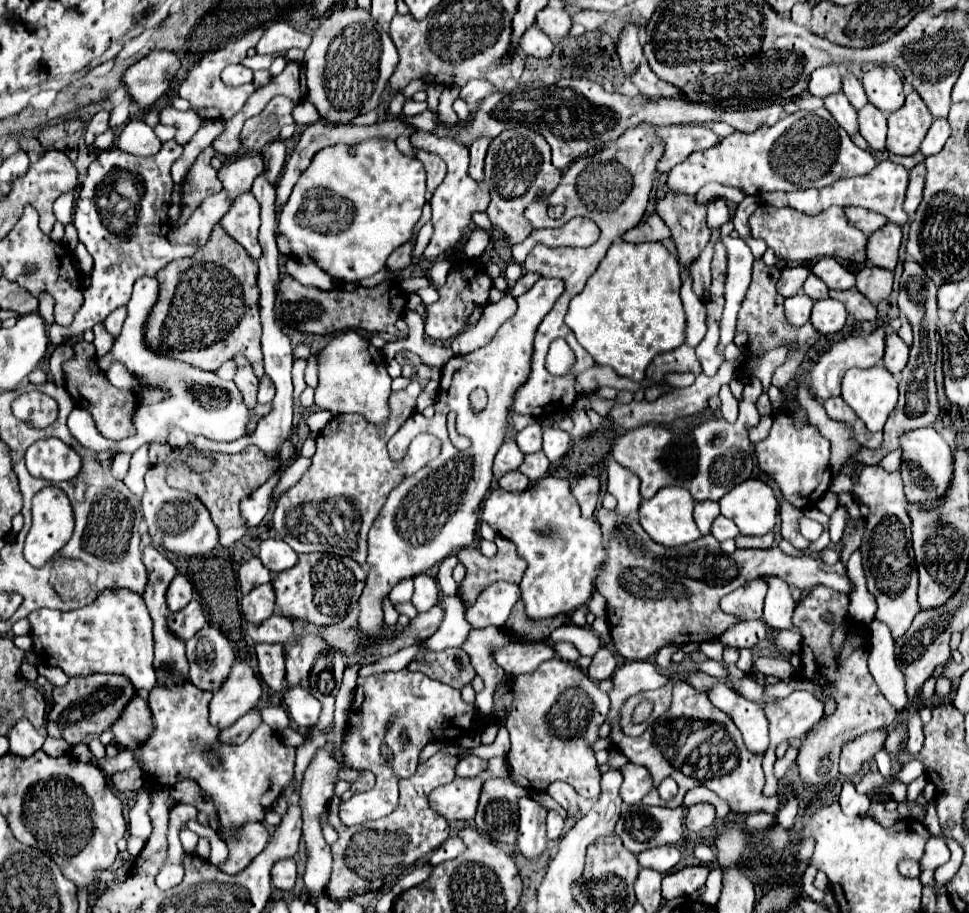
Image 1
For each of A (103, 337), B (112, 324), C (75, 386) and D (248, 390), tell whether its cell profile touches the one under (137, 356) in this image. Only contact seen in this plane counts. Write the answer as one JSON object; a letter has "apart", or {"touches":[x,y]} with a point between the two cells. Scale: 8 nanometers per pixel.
{"A":{"touches":[108,351]},"B":{"touches":[123,322]},"C":{"touches":[123,438]},"D":{"touches":[242,396]}}

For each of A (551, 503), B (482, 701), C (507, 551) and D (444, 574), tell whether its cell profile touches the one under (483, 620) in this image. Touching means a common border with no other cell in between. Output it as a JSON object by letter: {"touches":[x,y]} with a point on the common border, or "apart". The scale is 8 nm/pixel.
{"A":{"touches":[520,591]},"B":{"touches":[487,627]},"C":{"touches":[489,584]},"D":"apart"}

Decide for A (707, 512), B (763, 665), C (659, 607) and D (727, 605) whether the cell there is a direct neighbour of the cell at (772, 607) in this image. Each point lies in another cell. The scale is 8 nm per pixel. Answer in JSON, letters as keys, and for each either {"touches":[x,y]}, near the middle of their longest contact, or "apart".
{"A":"apart","B":"apart","C":{"touches":[778,577]},"D":{"touches":[765,596]}}

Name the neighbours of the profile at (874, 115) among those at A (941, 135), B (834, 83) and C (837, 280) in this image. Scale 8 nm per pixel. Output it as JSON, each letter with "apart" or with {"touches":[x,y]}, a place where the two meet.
{"A":"apart","B":"apart","C":"apart"}

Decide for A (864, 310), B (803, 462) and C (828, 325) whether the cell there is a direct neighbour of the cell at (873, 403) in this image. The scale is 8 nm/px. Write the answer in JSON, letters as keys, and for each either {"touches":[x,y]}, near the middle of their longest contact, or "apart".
{"A":"apart","B":"apart","C":"apart"}

